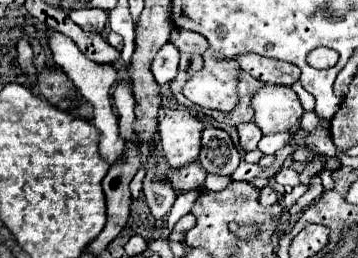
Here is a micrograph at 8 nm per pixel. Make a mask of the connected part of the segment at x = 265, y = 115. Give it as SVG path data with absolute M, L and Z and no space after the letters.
M264 85L252 99L256 111L256 125L264 135L282 133L298 127L304 109L298 95L290 87Z

